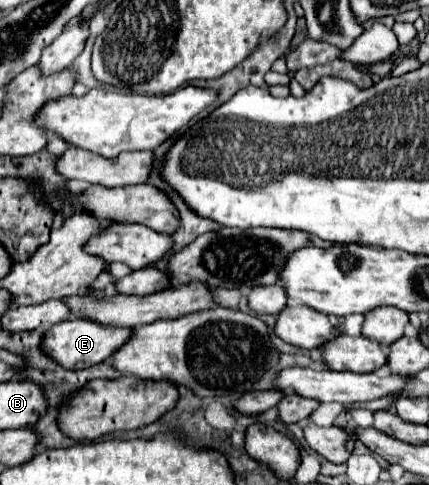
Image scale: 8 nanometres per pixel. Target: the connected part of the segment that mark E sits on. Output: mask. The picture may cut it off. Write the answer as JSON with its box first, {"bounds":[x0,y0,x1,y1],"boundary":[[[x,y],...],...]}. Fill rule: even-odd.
{"bounds":[43,319,135,369],"boundary":[[[69,319],[55,327],[51,327],[43,337],[43,349],[47,355],[51,355],[57,363],[61,363],[65,369],[87,369],[93,367],[113,355],[119,345],[127,343],[131,339],[131,333],[135,329],[131,327],[111,327],[111,325],[99,325],[97,321],[85,321],[85,319]]]}

